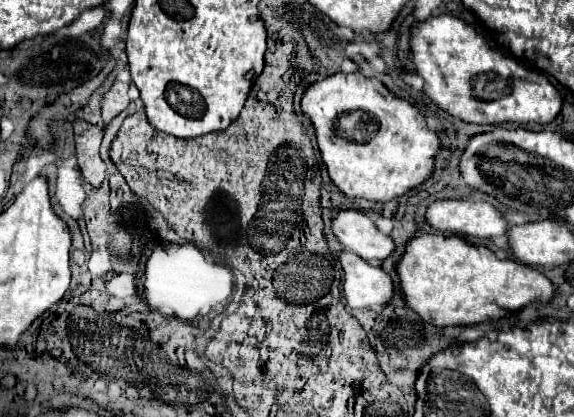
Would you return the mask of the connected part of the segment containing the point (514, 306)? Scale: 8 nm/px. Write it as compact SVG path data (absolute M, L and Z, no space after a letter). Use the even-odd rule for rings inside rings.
M424 233L420 237L412 237L406 243L406 249L396 265L396 275L400 279L400 291L404 303L416 311L426 323L432 323L436 327L448 327L448 325L472 325L472 323L484 323L488 319L498 319L508 311L518 311L526 307L532 301L550 301L554 295L554 285L536 269L518 263L514 259L498 259L490 249L486 247L474 247L460 237L444 237L436 233Z

